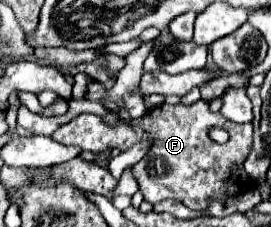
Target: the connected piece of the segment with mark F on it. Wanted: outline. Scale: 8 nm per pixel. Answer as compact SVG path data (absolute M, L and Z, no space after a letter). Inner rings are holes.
M199 99L193 105L163 105L147 111L139 119L131 119L129 123L119 119L115 125L105 123L97 115L81 113L69 123L57 127L51 139L67 147L81 147L93 153L101 153L113 147L119 151L127 151L135 143L149 141L151 149L147 151L147 155L131 167L143 199L153 205L165 199L175 199L189 209L203 211L209 205L209 197L223 199L229 195L227 181L231 177L231 171L241 167L241 163L245 161L251 145L251 135L251 123L233 123L221 117L221 113L211 113L207 101ZM213 127L225 129L229 133L229 141L223 145L215 143L209 137L209 129Z

